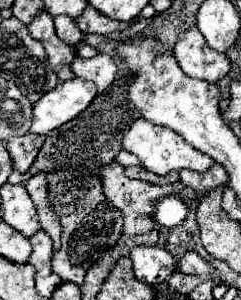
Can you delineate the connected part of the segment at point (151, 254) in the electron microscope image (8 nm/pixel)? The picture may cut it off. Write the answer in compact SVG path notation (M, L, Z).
M135 246L129 252L135 278L145 284L161 284L173 274L175 258L159 246Z

